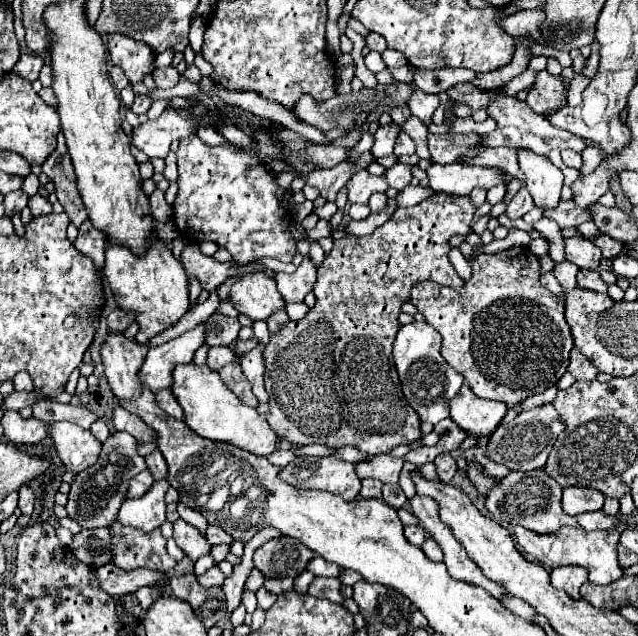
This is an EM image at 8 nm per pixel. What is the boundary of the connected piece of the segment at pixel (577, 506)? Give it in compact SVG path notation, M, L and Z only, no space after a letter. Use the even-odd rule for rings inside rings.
M571 486L571 488L563 490L563 510L569 516L601 510L603 502L605 502L605 496L593 488Z

